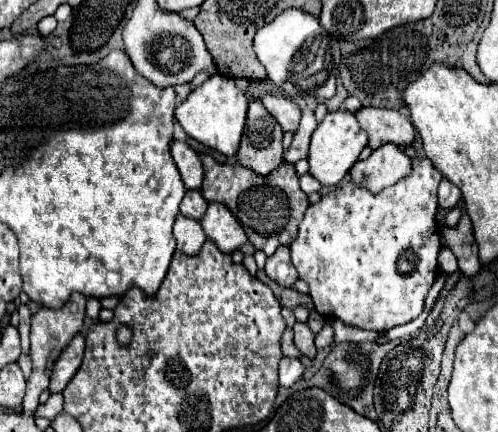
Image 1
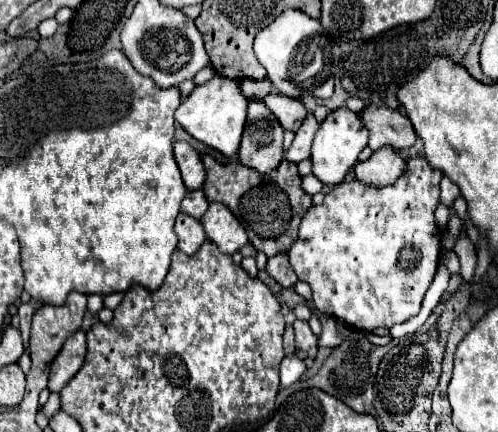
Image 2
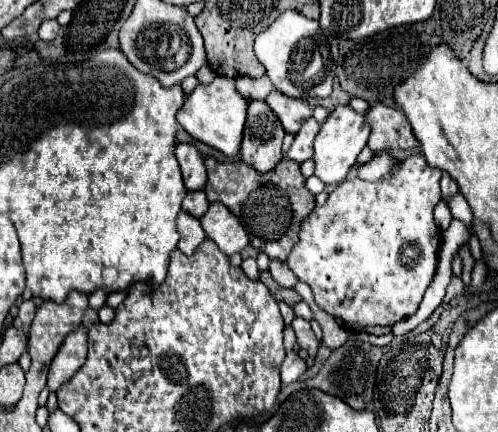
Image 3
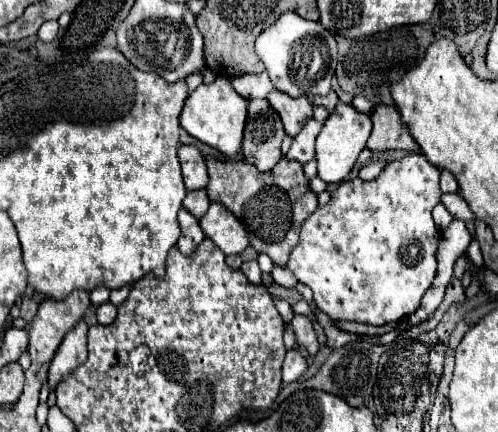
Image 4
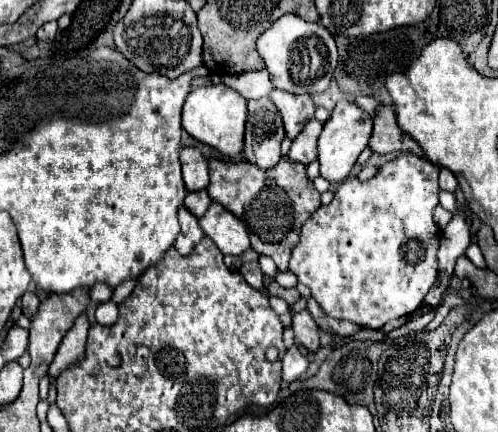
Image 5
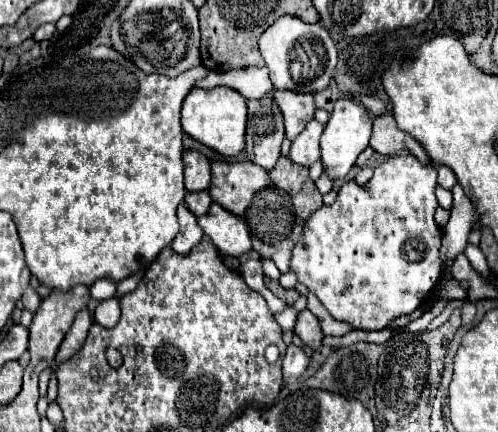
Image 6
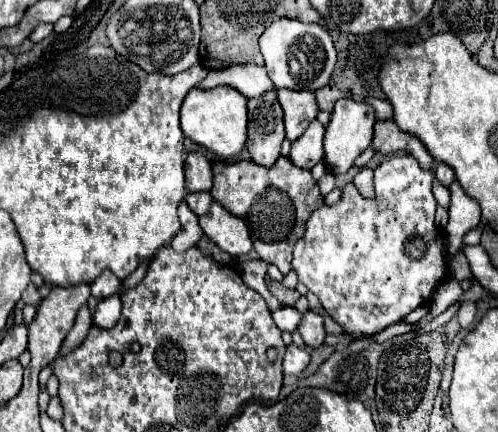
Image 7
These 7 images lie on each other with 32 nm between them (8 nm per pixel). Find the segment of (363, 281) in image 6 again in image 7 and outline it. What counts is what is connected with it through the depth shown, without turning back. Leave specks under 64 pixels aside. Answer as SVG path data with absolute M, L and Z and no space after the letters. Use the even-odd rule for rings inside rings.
M396 154L374 170L374 198L360 196L360 190L350 182L342 188L342 196L336 204L324 204L308 218L306 232L294 246L292 270L346 332L370 336L396 324L418 306L430 302L432 294L446 278L448 262L442 256L442 230L434 224L438 206L432 194L434 180L436 172L420 168L414 156Z

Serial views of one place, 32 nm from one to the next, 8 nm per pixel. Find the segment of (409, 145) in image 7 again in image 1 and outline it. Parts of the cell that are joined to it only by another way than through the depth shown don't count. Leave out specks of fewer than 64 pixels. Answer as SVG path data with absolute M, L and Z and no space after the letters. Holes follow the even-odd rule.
M360 108L354 112L360 128L368 134L368 146L372 150L380 148L386 142L406 146L414 142L414 126L410 118L398 110L388 108Z

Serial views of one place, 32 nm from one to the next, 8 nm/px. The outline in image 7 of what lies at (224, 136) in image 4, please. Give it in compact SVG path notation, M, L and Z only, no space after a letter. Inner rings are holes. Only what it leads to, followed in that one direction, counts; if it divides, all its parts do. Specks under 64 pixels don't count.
M216 86L212 90L192 88L182 102L180 124L184 136L188 136L192 142L206 146L208 150L212 150L222 158L236 156L246 146L246 124L248 124L246 98L238 90L228 86Z

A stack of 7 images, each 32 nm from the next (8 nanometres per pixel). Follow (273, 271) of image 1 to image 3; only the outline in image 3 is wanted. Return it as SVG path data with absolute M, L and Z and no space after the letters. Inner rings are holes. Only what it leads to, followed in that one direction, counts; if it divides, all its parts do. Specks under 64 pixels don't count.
M270 260L270 268L268 268L268 272L270 272L272 278L274 278L280 286L284 286L284 288L294 288L294 284L298 282L296 274L292 274L292 270L288 268L286 262Z

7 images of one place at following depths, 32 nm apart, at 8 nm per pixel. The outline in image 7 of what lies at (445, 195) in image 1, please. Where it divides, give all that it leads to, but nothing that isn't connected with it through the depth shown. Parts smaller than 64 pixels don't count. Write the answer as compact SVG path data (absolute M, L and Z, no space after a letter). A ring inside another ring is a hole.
M438 164L438 166L436 166L436 178L438 178L438 182L440 182L444 188L450 188L450 184L456 180L452 168L446 166L446 164Z

